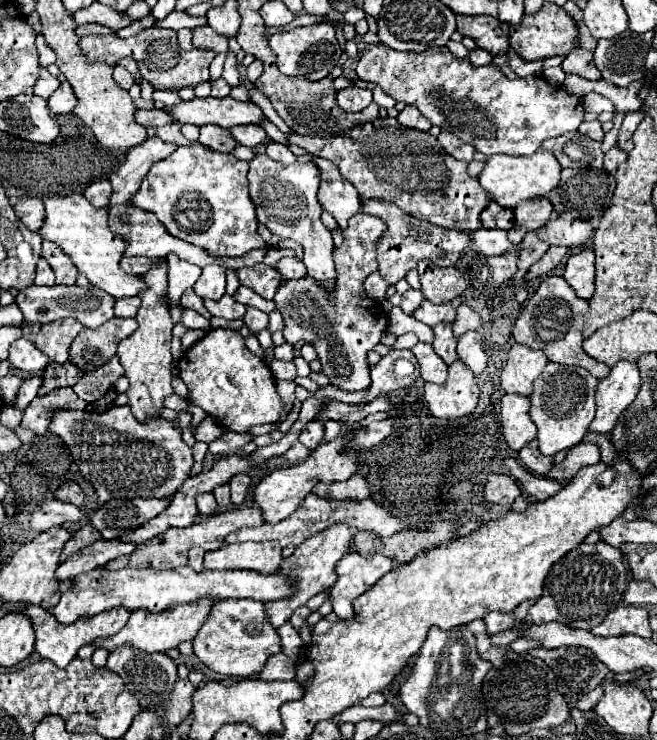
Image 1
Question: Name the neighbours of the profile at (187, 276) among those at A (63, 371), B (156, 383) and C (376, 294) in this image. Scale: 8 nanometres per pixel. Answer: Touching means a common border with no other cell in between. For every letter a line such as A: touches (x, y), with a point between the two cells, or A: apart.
A: apart
B: touches (168, 279)
C: apart

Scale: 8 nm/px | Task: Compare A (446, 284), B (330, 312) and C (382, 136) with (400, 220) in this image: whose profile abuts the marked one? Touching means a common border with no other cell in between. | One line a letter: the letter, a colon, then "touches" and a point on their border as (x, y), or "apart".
A: touches (434, 263)
B: touches (381, 234)
C: touches (414, 216)

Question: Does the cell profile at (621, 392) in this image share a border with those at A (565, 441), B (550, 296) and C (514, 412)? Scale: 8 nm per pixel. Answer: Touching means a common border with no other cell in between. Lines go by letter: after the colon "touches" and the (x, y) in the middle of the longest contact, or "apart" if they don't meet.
A: touches (595, 405)
B: touches (606, 375)
C: apart

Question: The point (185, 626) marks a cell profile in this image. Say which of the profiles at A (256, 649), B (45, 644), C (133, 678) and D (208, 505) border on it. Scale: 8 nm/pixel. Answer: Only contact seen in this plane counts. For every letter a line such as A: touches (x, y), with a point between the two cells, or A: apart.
A: touches (204, 621)
B: touches (115, 632)
C: touches (137, 648)
D: apart

